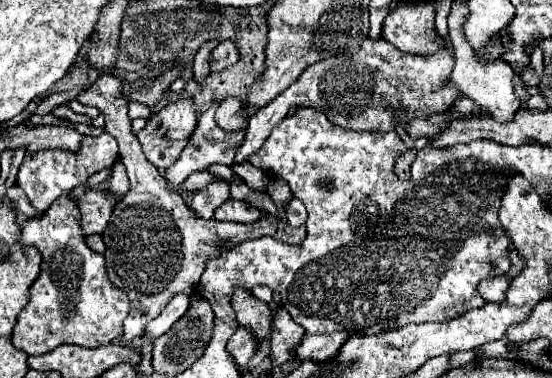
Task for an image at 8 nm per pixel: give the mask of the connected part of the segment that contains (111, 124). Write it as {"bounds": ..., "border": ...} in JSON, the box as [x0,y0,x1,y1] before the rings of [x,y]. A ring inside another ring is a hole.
{"bounds":[77,74,305,344],"border":[[[103,74],[95,84],[81,92],[77,100],[83,106],[97,106],[105,116],[105,132],[119,142],[121,162],[127,166],[131,190],[123,196],[111,214],[111,220],[103,232],[105,260],[109,280],[127,292],[131,300],[131,312],[123,322],[123,344],[131,344],[135,336],[141,336],[147,322],[153,320],[169,300],[179,294],[195,292],[203,274],[203,262],[219,254],[219,246],[235,242],[271,236],[285,244],[301,244],[305,240],[305,226],[291,228],[283,224],[277,214],[265,214],[255,224],[231,224],[217,220],[203,220],[185,204],[185,200],[167,186],[159,170],[147,162],[137,136],[131,130],[131,118],[127,114],[127,100],[121,98],[123,82],[111,74]]]}

